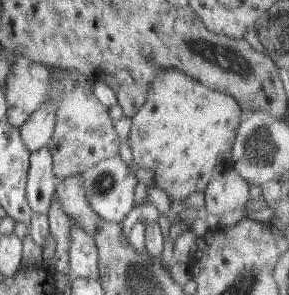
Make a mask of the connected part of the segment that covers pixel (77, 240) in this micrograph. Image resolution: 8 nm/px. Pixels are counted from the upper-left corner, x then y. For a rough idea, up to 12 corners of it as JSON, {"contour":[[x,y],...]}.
{"contour":[[70,221],[69,265],[79,278],[99,279],[93,237]]}

